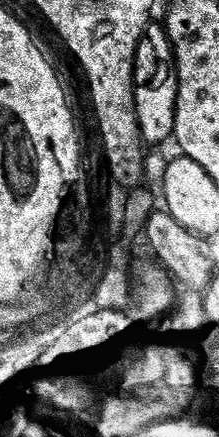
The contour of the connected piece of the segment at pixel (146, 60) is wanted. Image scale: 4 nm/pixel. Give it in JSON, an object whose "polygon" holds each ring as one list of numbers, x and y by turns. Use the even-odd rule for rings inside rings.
{"polygon":[[151,22,140,34,140,42,134,51,134,109,136,122,143,141,150,146,162,146,174,134,176,114,176,86,174,73,174,51,161,23]]}

